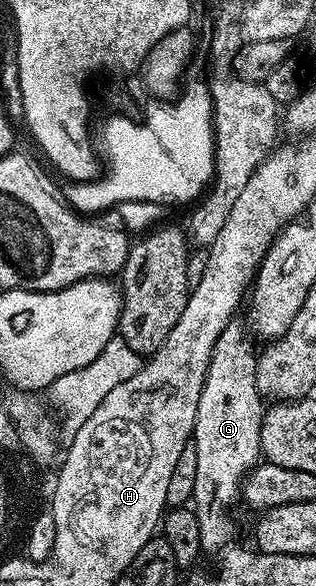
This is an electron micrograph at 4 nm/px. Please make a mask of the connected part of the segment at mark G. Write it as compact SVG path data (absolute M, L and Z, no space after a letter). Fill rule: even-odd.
M229 323L219 341L215 341L203 393L199 393L199 409L195 409L191 446L195 449L198 469L195 469L191 507L197 512L199 541L205 553L224 552L234 542L237 527L233 524L233 506L241 499L245 476L262 458L261 426L267 407L255 381L258 352L253 351L255 339L250 328L240 327L239 323Z

